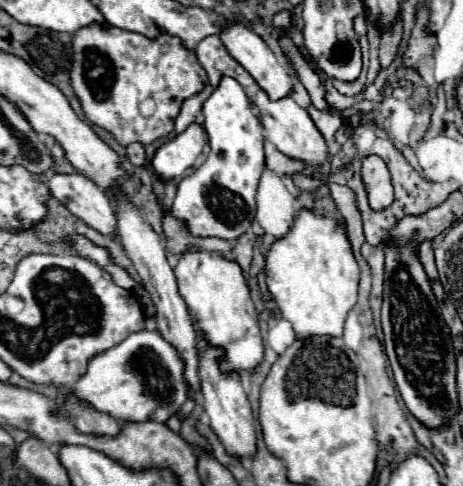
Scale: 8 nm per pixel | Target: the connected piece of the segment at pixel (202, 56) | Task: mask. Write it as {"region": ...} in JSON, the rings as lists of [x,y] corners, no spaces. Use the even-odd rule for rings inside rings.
{"region":[[[218,35],[204,37],[196,45],[196,55],[198,55],[200,65],[208,73],[212,89],[218,87],[222,77],[232,77],[232,79],[236,79],[244,87],[256,85],[254,77],[242,65],[238,65],[238,61],[234,61],[230,57],[230,53],[226,53],[226,49],[222,49],[222,41],[218,41]]]}

